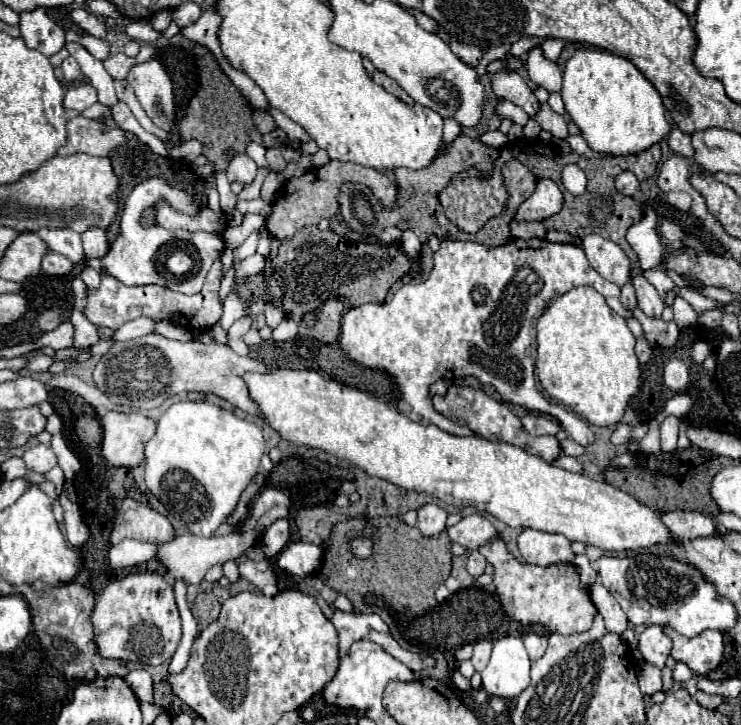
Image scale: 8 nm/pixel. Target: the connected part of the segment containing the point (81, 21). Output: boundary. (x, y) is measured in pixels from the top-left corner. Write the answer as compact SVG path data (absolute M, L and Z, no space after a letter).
M76 8L76 10L72 10L70 18L72 18L84 32L88 32L90 36L94 36L94 38L106 38L104 18L94 16L94 14L88 12L86 8Z

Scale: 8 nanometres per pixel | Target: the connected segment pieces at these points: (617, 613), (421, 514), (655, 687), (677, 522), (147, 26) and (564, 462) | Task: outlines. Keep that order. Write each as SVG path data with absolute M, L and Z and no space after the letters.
M598 576L596 582L590 588L590 598L592 598L594 606L598 608L600 616L604 618L608 632L622 634L628 628L626 614L622 612L622 608L616 602L616 598L602 585L600 576Z
M424 504L418 510L418 522L416 528L424 534L424 536L436 536L440 532L444 532L446 526L446 510L442 510L436 504Z
M644 662L638 666L638 682L640 682L640 690L642 694L652 696L654 692L662 690L662 678L660 678L660 668Z
M684 510L666 512L662 516L662 522L680 540L694 540L694 538L700 538L700 536L714 538L718 534L714 520L700 514L700 512L684 512Z
M140 20L140 22L134 22L134 24L128 24L126 26L126 34L132 38L132 40L138 40L138 42L154 42L158 40L162 34L156 32L152 28L152 24L148 20Z
M560 456L554 464L564 468L564 470L570 470L570 472L582 472L582 464L572 456Z

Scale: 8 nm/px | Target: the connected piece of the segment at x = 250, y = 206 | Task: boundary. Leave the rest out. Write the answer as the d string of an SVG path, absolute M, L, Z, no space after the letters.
M262 198L248 200L248 202L238 200L236 210L252 210L254 214L260 214L262 218L268 218L268 216L272 214L272 202L266 202L266 200L262 200Z

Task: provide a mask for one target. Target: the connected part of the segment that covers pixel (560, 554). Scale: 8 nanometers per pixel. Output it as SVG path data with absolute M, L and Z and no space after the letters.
M524 528L518 536L518 550L528 564L536 566L566 564L574 560L574 552L566 536L538 532L532 528Z

